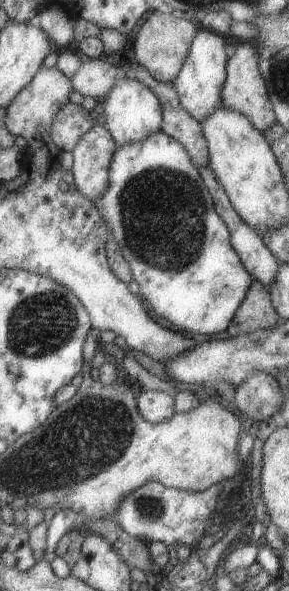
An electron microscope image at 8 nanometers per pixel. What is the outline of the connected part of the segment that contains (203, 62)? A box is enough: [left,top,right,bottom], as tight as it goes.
[173,28,228,123]

